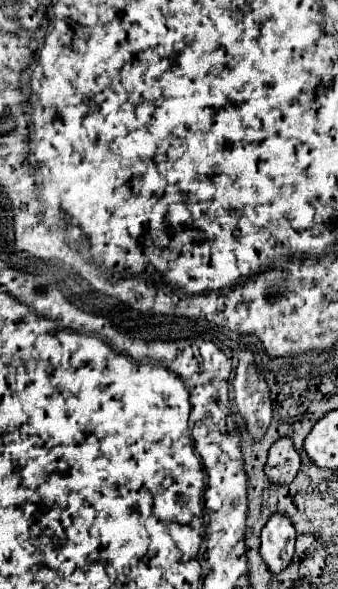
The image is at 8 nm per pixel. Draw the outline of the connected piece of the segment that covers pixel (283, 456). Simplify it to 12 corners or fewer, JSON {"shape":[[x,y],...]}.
{"shape":[[291,439],[271,449],[265,475],[287,485],[299,471],[299,453]]}

